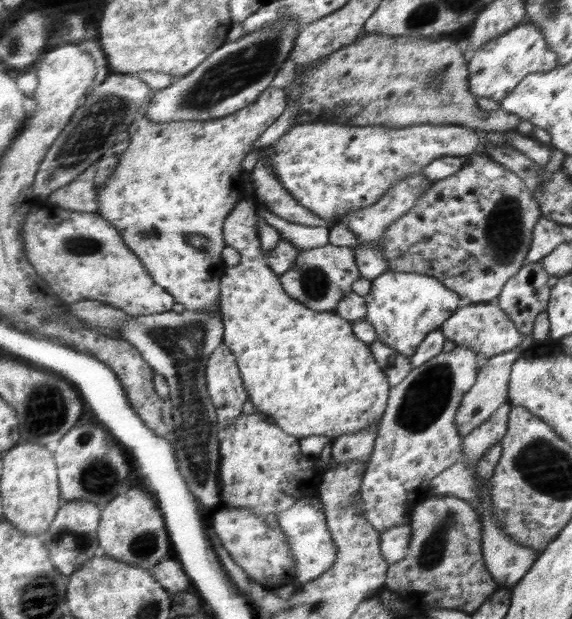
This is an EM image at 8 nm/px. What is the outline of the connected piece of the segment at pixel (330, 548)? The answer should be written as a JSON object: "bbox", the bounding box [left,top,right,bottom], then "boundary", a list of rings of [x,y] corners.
{"bbox":[278,501,339,585],"boundary":[[[296,501],[292,508],[278,515],[280,529],[287,535],[291,542],[292,557],[296,561],[295,579],[292,582],[297,585],[306,585],[320,575],[332,568],[335,563],[339,549],[336,546],[335,539],[332,538],[331,529],[327,525],[325,513],[320,513],[312,501]]]}

